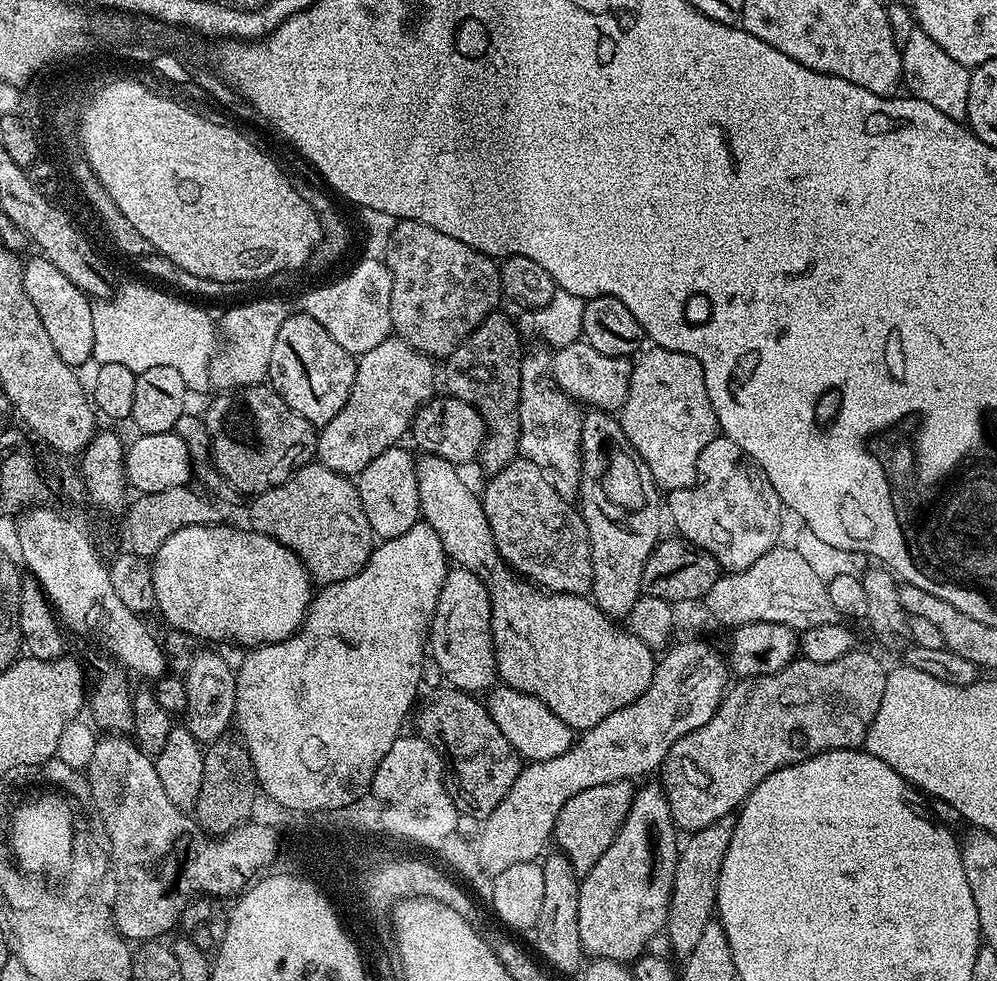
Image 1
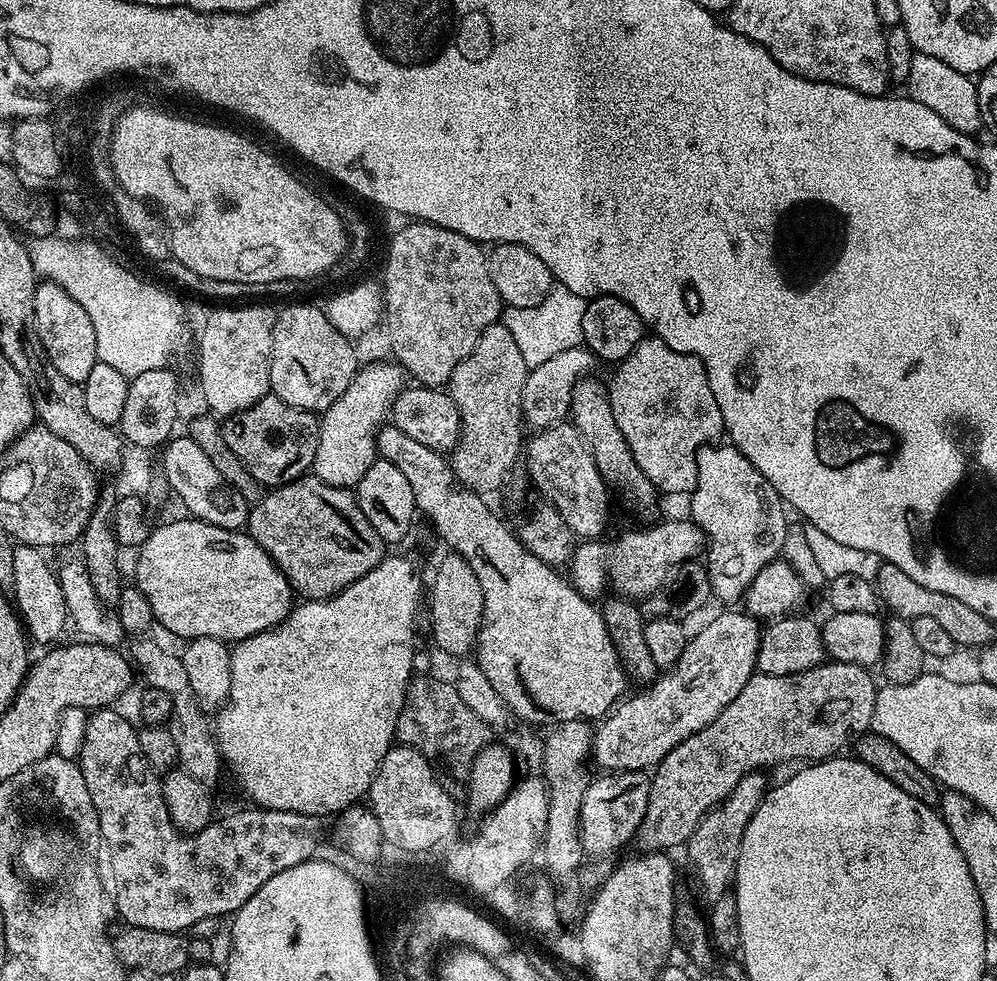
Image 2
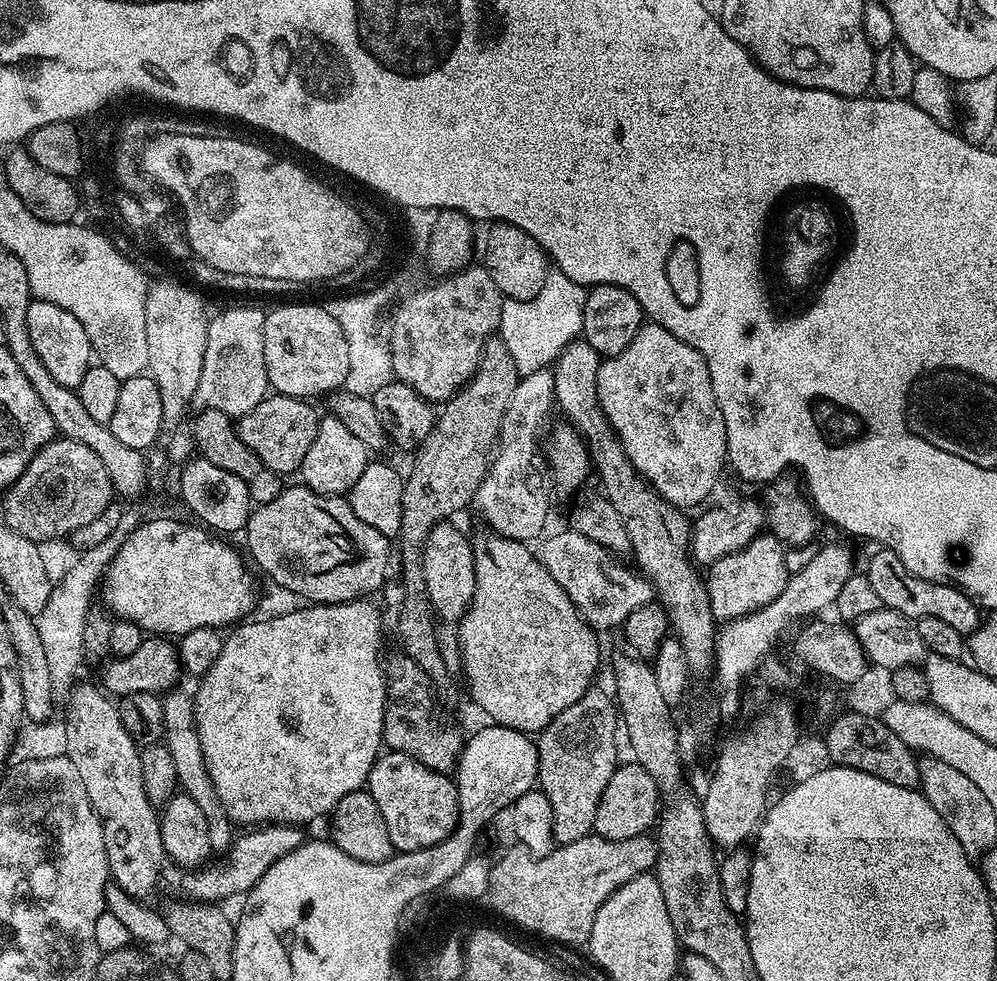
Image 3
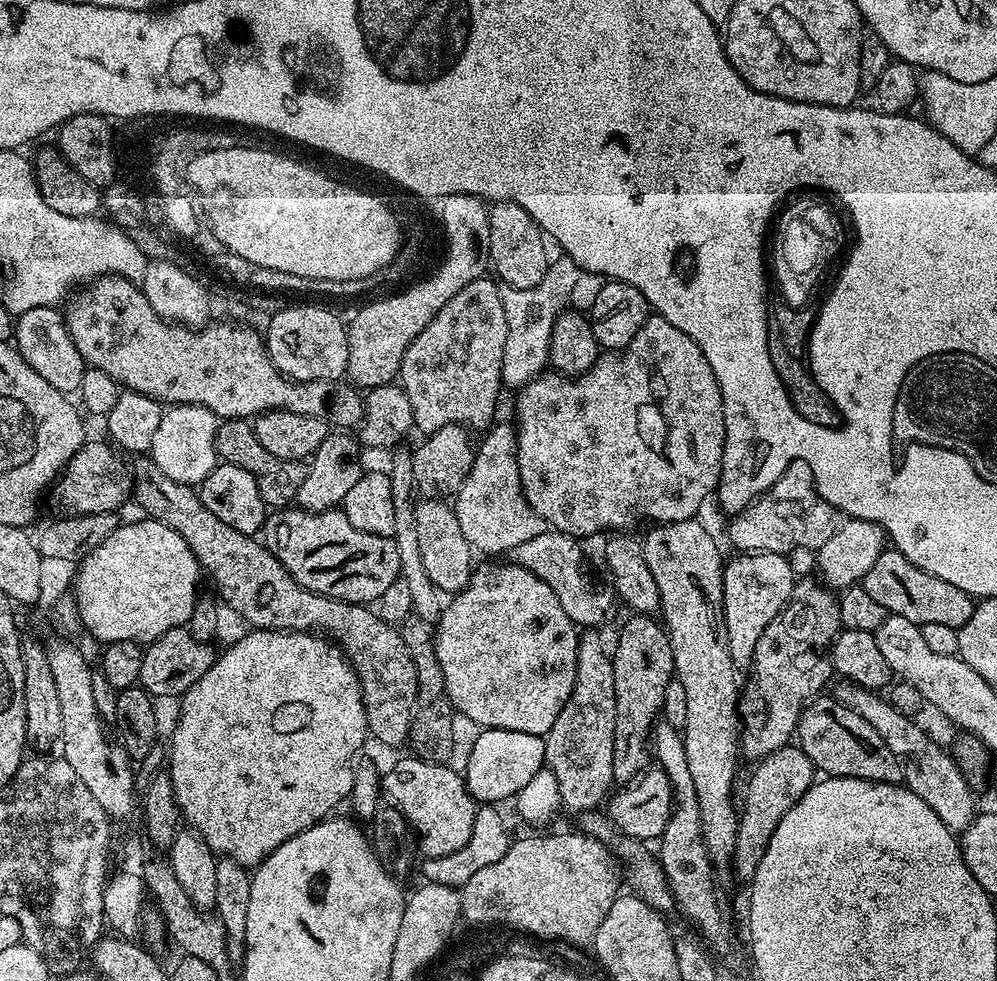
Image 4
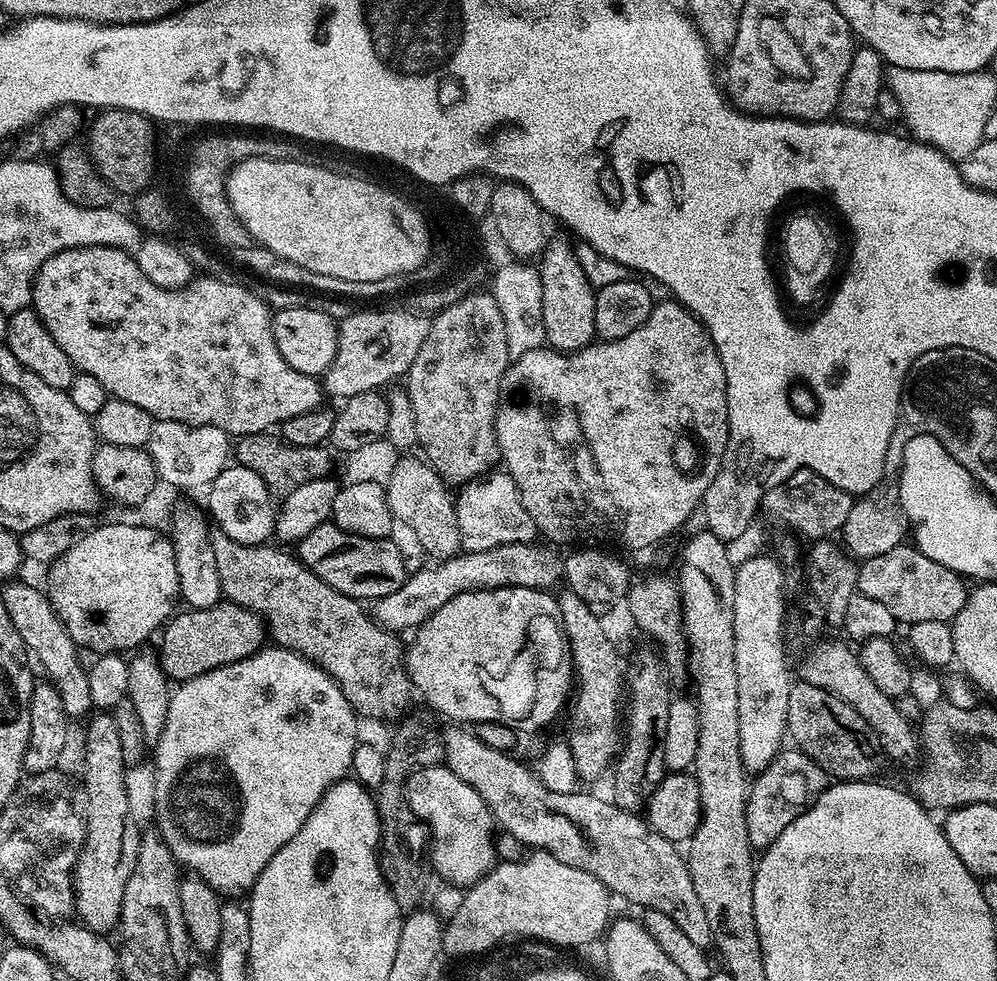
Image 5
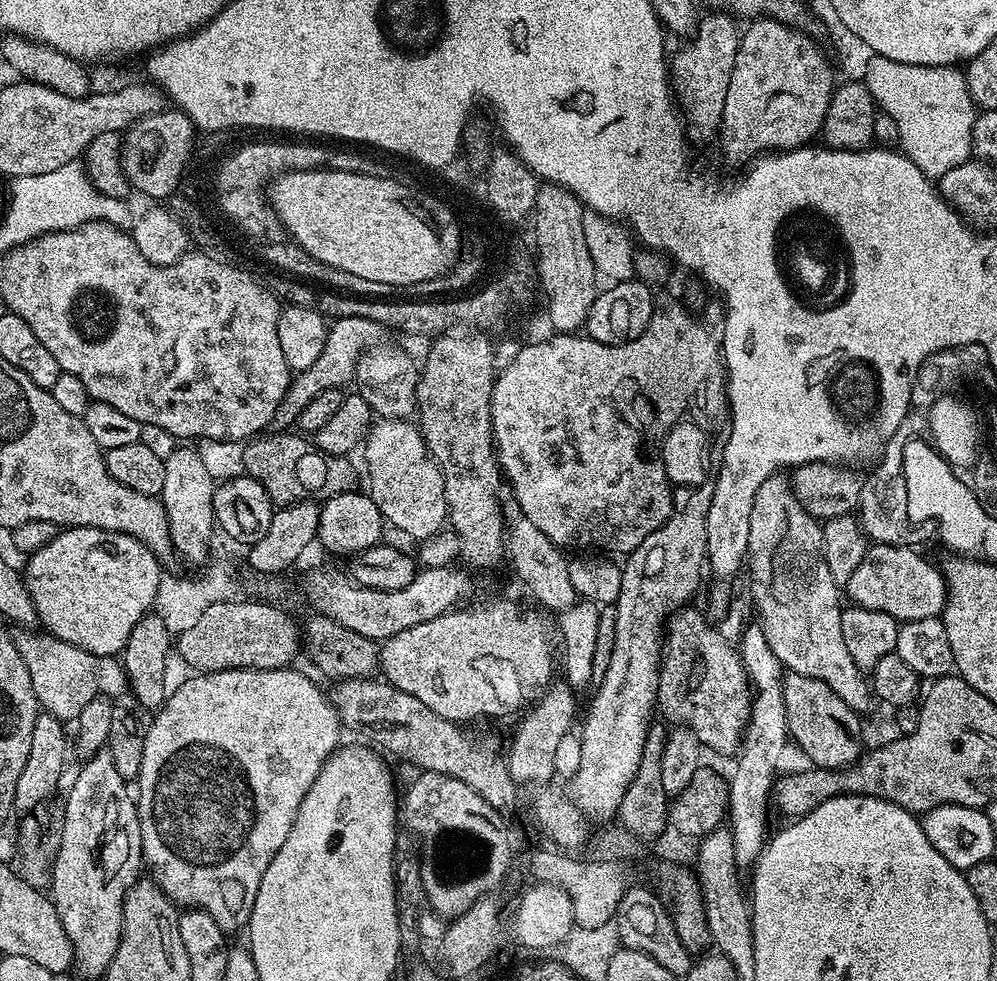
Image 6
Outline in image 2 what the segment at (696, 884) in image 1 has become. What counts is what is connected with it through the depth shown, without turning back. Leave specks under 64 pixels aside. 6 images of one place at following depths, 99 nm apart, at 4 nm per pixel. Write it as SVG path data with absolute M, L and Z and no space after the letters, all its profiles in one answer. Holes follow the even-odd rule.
M763 771L751 772L734 786L734 790L716 808L711 808L704 815L702 822L694 830L686 845L688 864L696 875L696 884L708 902L718 899L722 893L729 891L736 875L738 850L742 846L742 834L746 834L746 826L750 826L750 818L754 818L754 810L764 800L764 793L770 787Z

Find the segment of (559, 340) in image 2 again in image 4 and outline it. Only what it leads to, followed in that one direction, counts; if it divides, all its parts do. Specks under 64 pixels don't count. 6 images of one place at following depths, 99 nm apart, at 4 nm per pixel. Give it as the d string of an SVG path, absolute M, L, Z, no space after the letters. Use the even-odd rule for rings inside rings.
M581 271L580 276L556 276L550 274L542 278L537 288L515 288L509 284L501 287L502 310L506 310L506 346L502 354L501 381L513 390L519 390L530 383L535 376L541 375L548 364L550 334L561 312L590 310L598 290L606 283L605 277L593 272Z

